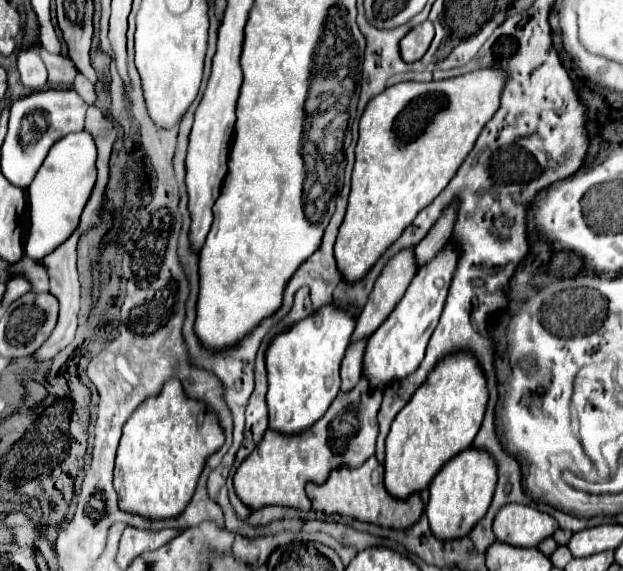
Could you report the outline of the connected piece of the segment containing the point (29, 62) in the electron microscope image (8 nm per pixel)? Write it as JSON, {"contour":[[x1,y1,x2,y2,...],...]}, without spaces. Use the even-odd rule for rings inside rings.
{"contour":[[29,48,19,54,19,74,21,74,21,84,29,90,41,90,47,84,47,70,37,56,39,48]]}

